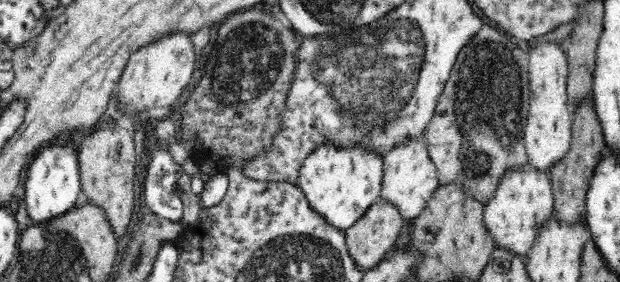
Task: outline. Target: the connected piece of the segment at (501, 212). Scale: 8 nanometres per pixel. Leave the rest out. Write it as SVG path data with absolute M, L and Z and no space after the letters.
M534 166L507 168L495 188L495 192L484 205L484 223L494 236L499 248L508 248L527 259L527 252L535 242L535 236L545 218L554 212L554 194L549 169L539 170Z

